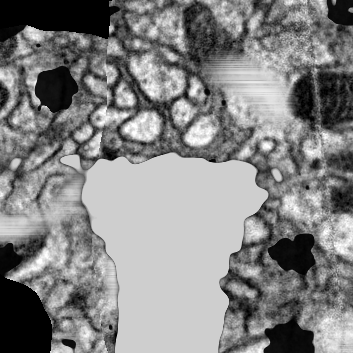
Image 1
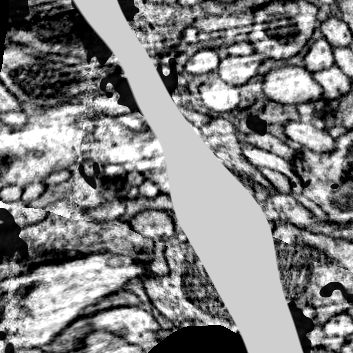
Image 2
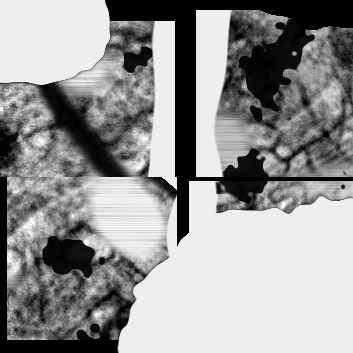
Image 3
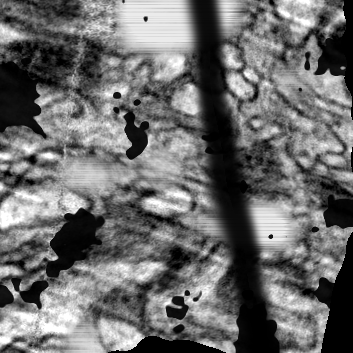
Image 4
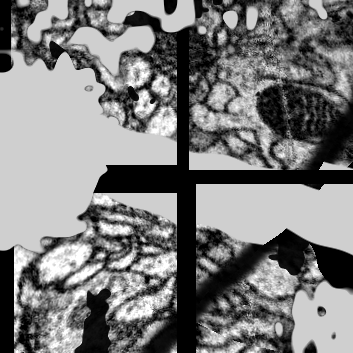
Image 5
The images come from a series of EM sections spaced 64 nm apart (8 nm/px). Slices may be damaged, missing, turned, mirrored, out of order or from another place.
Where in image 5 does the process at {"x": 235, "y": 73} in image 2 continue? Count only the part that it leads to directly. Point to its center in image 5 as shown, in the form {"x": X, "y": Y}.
{"x": 145, "y": 103}

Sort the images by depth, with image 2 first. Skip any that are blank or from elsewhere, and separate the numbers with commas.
2, 4, 3, 1, 5

